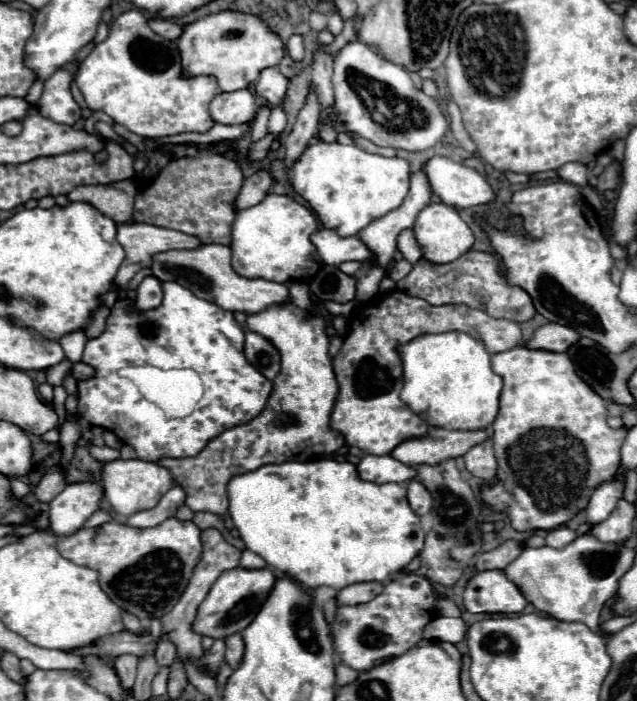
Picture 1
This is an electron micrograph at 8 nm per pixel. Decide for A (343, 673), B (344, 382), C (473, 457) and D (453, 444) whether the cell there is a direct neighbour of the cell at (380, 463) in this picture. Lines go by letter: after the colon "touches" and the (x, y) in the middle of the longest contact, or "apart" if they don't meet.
A: apart
B: touches (377, 454)
C: apart
D: touches (399, 461)

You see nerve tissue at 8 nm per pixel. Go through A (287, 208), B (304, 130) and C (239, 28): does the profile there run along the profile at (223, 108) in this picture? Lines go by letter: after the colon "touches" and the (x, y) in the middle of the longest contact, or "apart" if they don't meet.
A: apart
B: apart
C: touches (233, 91)

